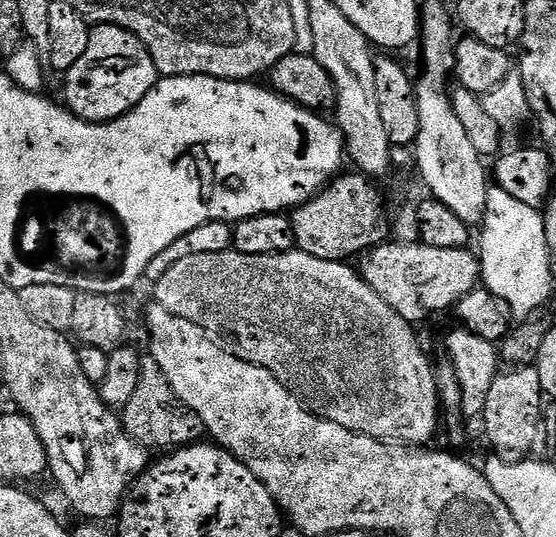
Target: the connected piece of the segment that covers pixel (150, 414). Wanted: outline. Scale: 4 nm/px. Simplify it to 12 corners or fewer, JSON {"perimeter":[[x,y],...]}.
{"perimeter":[[143,358],[140,385],[121,408],[147,449],[189,447],[207,434],[164,369]]}

